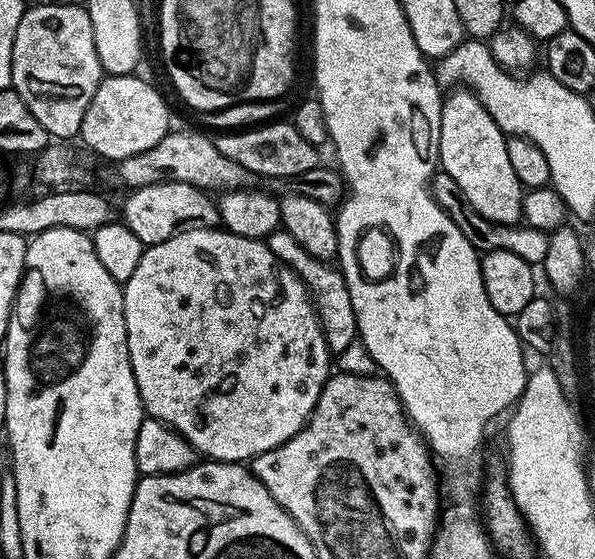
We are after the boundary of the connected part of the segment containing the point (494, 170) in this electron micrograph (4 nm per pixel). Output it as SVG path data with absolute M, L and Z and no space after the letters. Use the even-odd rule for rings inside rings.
M454 88L445 95L440 116L438 160L441 173L452 176L460 192L488 220L505 226L523 221L524 187L516 180L516 172L508 160L507 135L492 120L488 108L469 89Z

